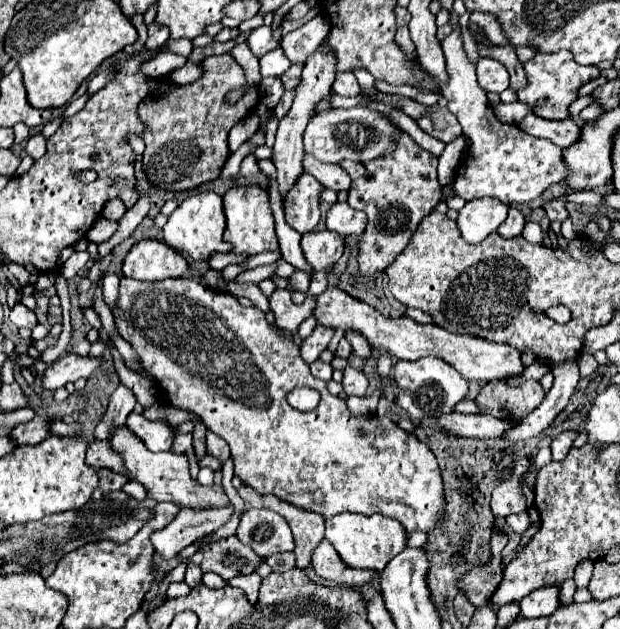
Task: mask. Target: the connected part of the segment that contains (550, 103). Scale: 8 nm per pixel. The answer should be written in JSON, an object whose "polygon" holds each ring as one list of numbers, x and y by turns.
{"polygon":[[560,51,560,53,536,53,532,59,528,59,528,63,524,65,524,71,526,71,526,87,520,89,516,95,518,95,518,101,520,103,526,103,532,107,534,115,542,117,542,119,550,119,550,121,562,121,562,119,568,119,570,113,568,113,568,107,578,99,578,89,600,77,600,71,596,67,584,67,584,65,578,65,570,51]]}

